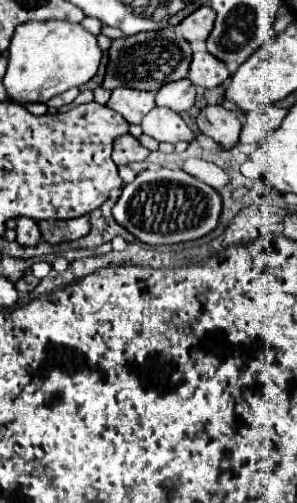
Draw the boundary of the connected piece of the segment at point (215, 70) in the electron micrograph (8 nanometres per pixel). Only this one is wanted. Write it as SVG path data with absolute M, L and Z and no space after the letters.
M194 53L192 55L192 63L190 63L190 71L188 71L188 79L202 89L212 89L222 85L226 79L230 77L226 65L218 63L218 59L214 59L210 53Z

